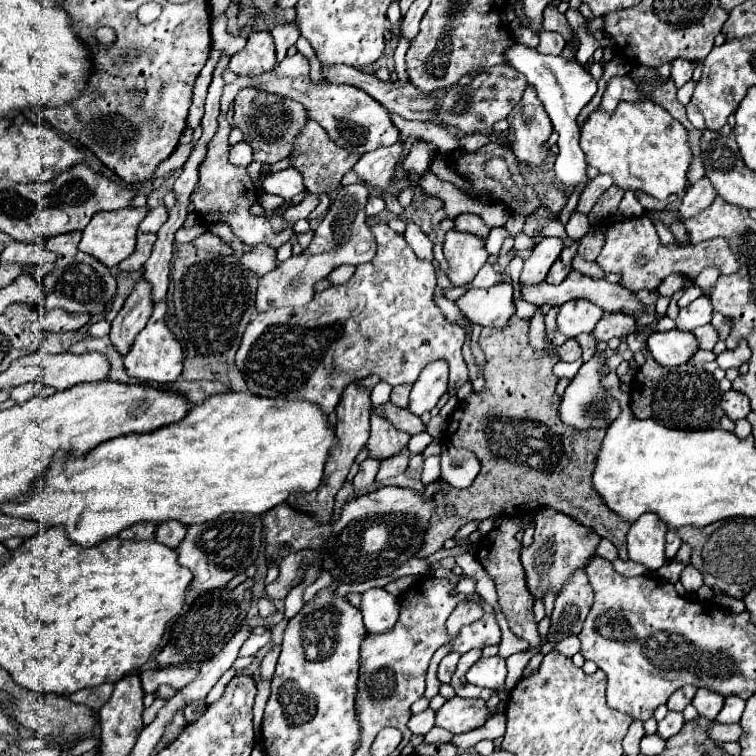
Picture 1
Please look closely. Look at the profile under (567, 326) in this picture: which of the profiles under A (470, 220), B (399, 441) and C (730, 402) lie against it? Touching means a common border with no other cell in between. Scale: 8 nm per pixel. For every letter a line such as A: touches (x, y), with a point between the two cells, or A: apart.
A: apart
B: apart
C: apart

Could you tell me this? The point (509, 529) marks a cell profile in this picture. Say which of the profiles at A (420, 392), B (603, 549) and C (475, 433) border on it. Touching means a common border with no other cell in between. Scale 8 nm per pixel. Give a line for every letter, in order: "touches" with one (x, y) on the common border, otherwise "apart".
A: apart
B: apart
C: touches (512, 515)

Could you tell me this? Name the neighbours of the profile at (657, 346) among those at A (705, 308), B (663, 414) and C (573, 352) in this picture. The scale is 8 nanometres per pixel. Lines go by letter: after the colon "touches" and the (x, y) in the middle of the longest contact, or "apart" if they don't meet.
A: touches (683, 331)
B: touches (663, 365)
C: apart

